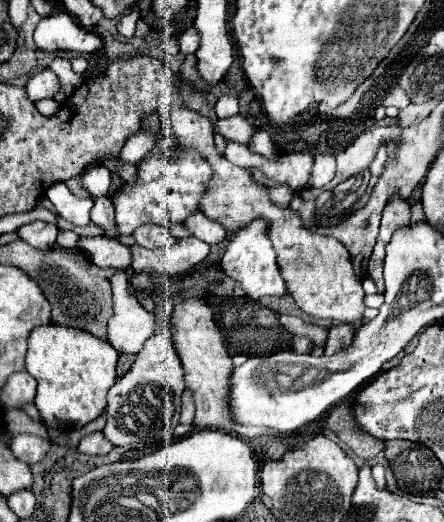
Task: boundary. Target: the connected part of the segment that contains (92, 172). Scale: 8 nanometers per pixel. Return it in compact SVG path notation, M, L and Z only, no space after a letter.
M93 164L81 174L81 188L91 196L107 196L111 186L111 172L103 164Z

